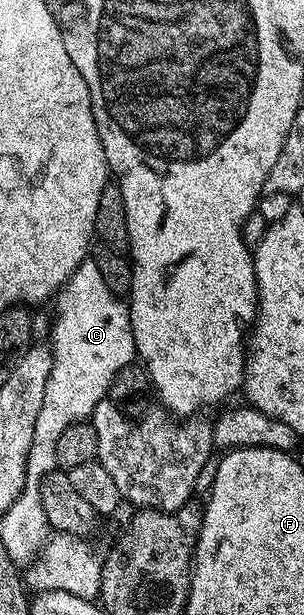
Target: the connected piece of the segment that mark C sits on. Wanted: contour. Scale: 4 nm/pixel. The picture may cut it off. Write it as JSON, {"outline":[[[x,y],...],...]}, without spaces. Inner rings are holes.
{"outline":[[[91,260],[83,261],[73,276],[69,276],[53,305],[55,327],[49,339],[52,368],[27,457],[27,481],[31,484],[41,482],[56,469],[55,449],[61,432],[75,422],[88,421],[97,404],[108,397],[113,376],[137,358],[128,303],[110,290],[100,269]]]}

